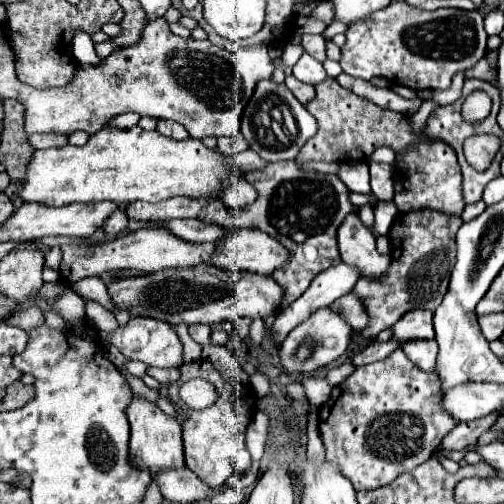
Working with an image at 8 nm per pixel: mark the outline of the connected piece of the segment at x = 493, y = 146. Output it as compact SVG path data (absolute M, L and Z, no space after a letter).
M473 135L463 143L465 159L477 171L485 171L491 165L499 147L501 139L497 135Z

